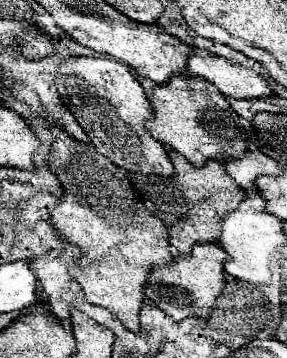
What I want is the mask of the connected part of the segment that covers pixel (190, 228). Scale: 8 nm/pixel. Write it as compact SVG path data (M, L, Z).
M167 149L167 153L175 167L173 177L125 173L135 191L143 195L141 201L145 207L169 227L169 243L181 253L189 253L193 243L217 241L217 233L221 233L221 217L237 209L241 197L245 197L245 191L225 173L225 169L221 169L221 163L215 159L207 159L203 167L197 167L173 149Z

